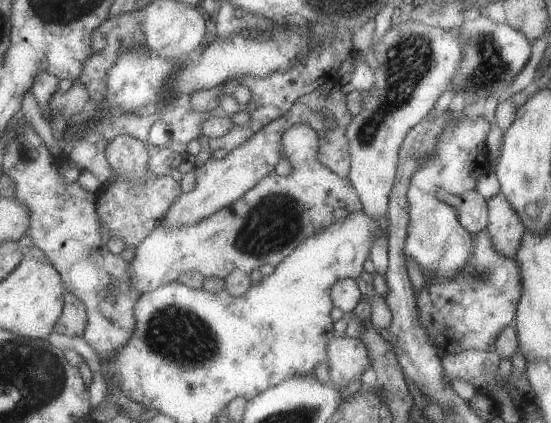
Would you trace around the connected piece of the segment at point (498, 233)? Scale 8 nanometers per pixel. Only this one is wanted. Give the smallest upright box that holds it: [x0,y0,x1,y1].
[484,192,526,260]

